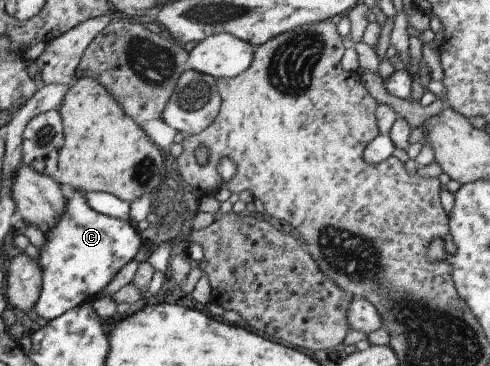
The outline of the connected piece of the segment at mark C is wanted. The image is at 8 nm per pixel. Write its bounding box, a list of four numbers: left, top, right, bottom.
[34,188,146,320]

